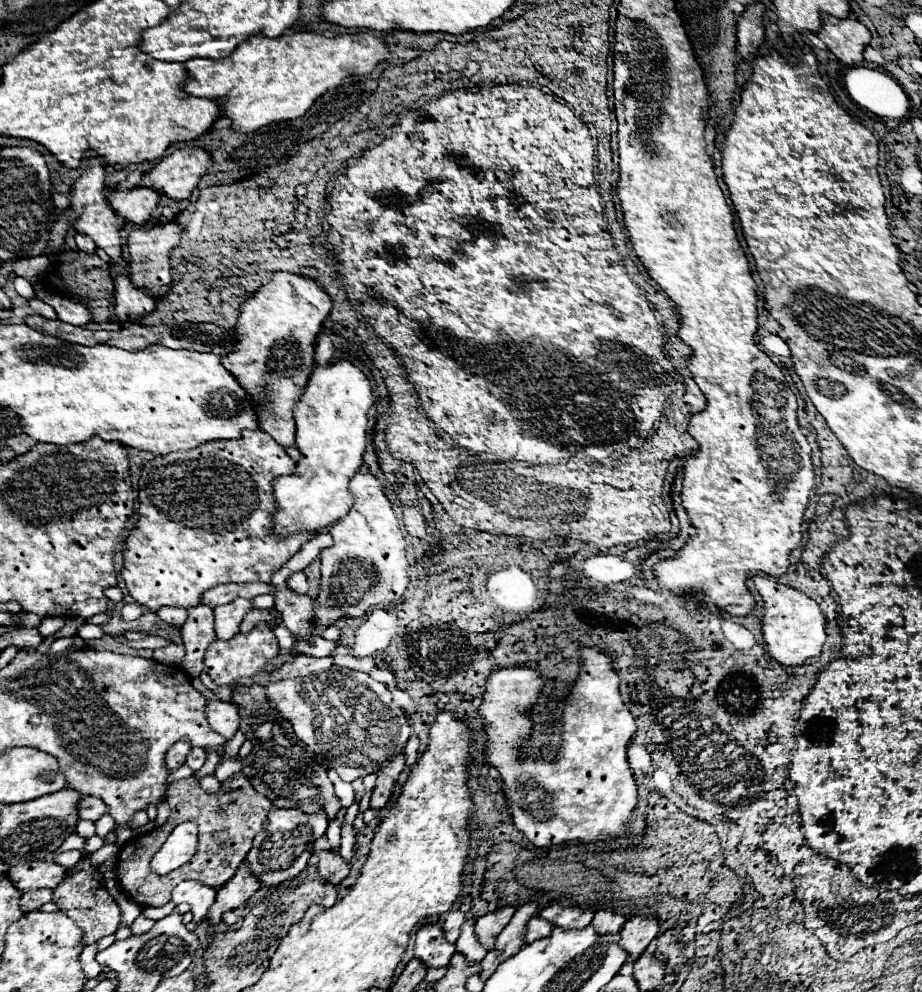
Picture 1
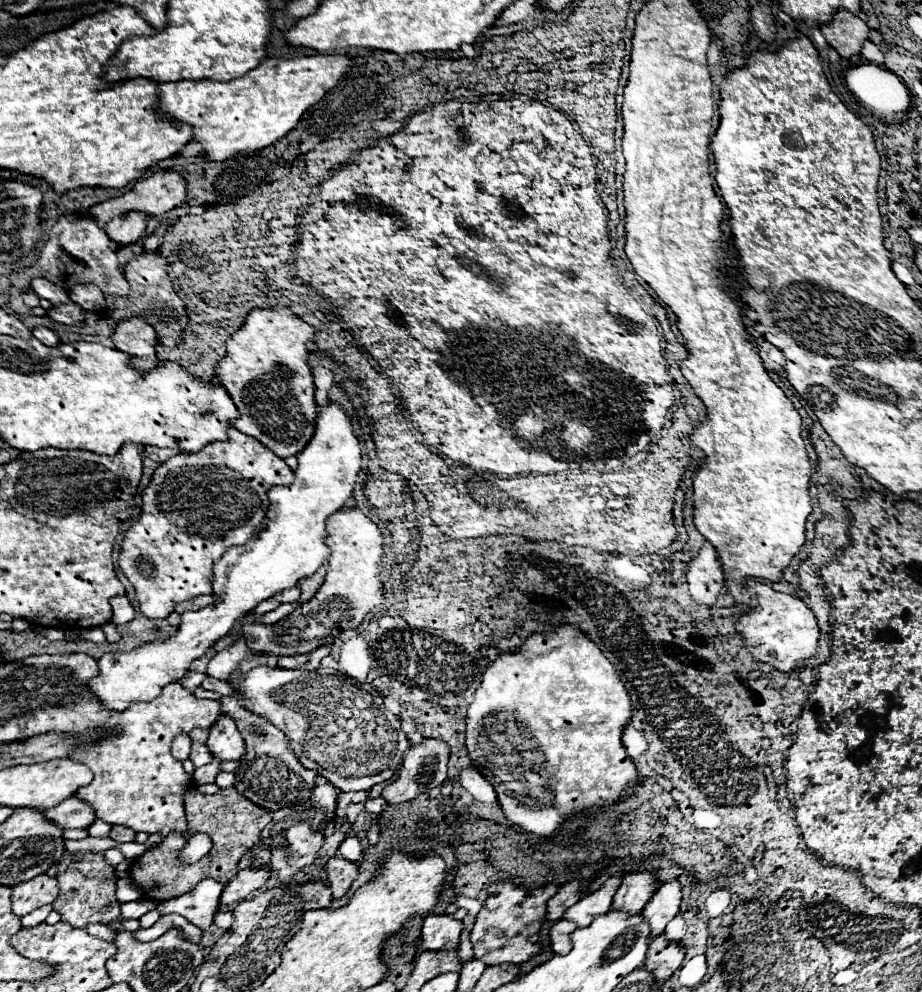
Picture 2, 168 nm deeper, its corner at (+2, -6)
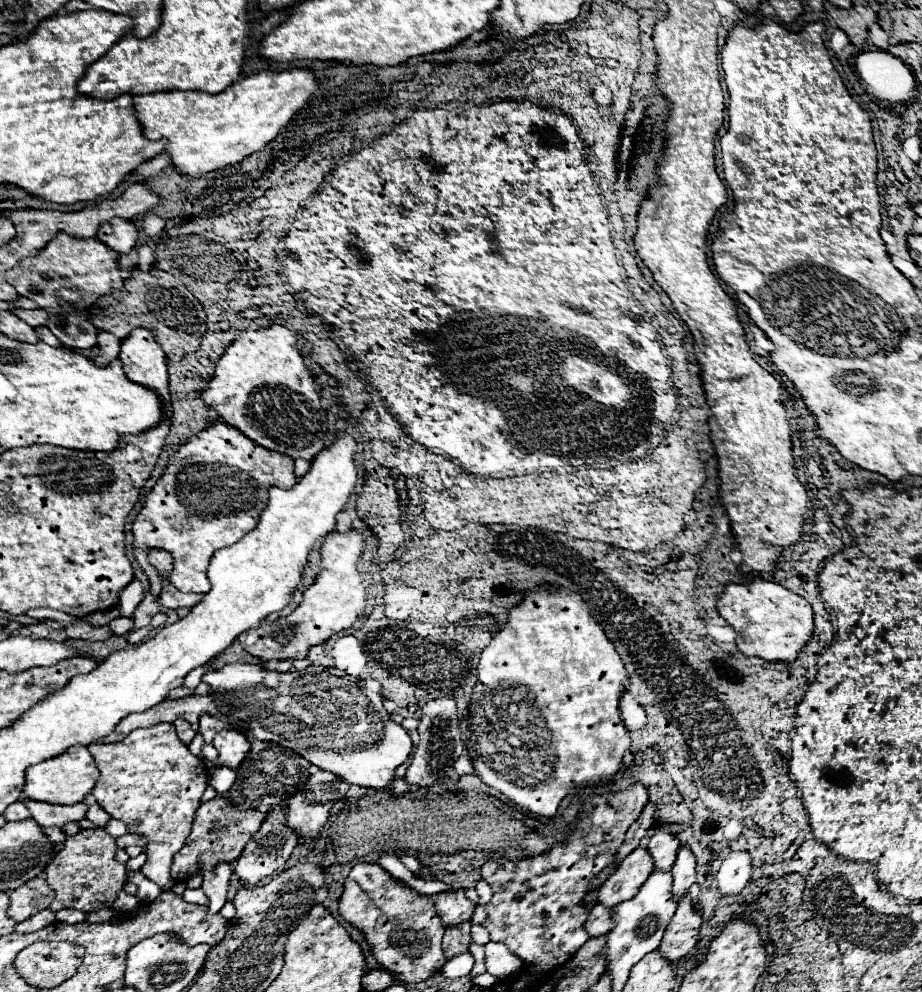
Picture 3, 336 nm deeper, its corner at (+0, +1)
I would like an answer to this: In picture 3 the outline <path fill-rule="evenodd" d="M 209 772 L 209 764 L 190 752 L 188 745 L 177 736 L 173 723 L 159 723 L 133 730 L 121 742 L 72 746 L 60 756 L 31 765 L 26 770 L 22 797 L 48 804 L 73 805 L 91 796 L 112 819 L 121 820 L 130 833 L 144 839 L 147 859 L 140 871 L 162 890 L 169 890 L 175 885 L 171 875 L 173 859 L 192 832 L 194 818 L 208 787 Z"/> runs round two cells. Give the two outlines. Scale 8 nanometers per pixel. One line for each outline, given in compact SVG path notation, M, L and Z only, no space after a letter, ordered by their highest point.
M173 723L138 728L121 742L96 743L88 746L88 750L99 770L91 798L112 819L124 822L130 833L144 839L147 859L140 870L143 876L162 890L173 889L173 859L192 832L194 818L208 787L209 764L190 752L188 745L177 736Z
M72 746L64 754L31 765L26 770L26 782L22 790L22 797L48 802L48 804L73 805L84 802L91 796L98 778L99 770L88 747Z

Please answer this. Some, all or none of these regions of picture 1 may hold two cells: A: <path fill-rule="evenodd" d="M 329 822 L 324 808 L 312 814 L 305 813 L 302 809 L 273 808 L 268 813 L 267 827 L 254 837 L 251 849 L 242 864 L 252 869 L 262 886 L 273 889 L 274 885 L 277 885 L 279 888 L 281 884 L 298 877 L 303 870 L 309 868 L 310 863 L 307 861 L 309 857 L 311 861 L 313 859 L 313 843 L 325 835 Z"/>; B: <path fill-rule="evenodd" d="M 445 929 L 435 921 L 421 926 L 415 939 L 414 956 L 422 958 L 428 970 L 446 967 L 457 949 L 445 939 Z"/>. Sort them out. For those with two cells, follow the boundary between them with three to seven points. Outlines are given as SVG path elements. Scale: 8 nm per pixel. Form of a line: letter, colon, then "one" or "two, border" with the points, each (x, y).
A: one
B: one

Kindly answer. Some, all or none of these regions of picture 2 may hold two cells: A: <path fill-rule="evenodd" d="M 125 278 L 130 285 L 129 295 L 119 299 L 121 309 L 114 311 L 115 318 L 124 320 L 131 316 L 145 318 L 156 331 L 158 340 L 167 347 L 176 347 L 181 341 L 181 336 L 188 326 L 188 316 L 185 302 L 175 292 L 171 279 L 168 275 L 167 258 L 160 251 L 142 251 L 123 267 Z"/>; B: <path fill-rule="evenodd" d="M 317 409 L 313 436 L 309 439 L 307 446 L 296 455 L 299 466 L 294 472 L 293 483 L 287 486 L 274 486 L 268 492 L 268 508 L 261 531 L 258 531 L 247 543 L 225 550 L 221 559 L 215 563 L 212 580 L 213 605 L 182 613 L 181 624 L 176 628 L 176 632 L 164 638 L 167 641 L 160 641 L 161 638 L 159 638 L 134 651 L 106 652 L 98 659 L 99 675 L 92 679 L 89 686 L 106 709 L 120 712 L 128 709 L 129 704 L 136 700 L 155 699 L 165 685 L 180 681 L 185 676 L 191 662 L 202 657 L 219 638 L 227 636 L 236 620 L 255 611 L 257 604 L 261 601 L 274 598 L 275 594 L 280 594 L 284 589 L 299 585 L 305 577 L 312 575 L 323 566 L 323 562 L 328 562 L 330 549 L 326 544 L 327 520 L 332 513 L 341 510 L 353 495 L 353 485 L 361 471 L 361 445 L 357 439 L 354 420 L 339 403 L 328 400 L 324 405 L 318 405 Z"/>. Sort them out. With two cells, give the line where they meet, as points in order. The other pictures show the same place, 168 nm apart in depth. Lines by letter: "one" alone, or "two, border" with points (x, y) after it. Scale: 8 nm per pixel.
A: one
B: one

